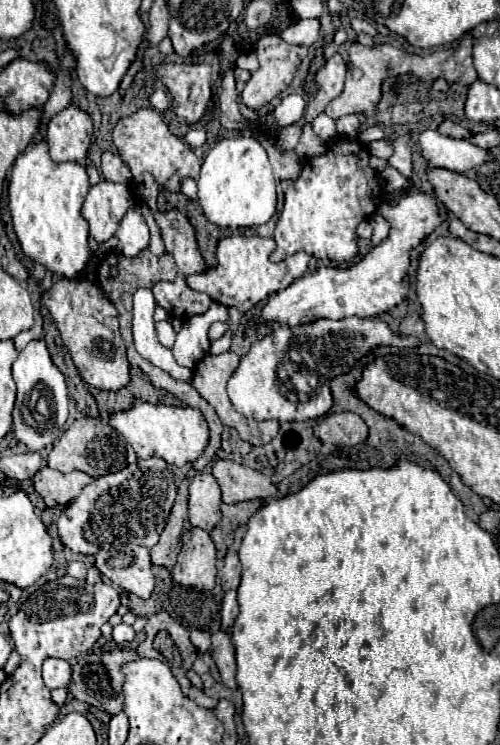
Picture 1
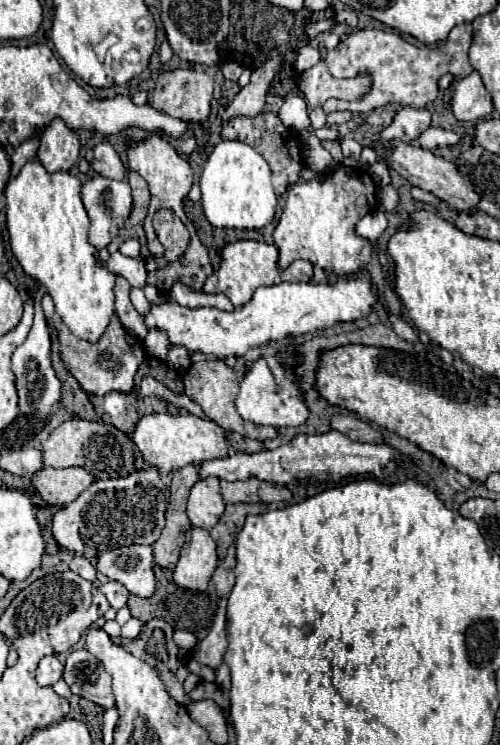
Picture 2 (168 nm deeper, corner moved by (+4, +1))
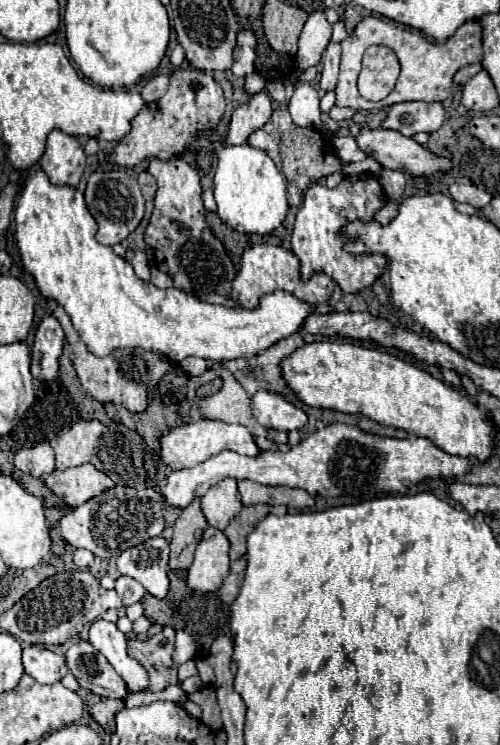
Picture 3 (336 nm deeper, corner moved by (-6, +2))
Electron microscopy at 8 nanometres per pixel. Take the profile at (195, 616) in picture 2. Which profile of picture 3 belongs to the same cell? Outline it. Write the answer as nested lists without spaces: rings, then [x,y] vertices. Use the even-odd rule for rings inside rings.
[[[171,570],[169,572],[169,580],[171,580],[171,598],[155,598],[151,594],[145,594],[143,596],[143,608],[145,608],[145,616],[153,622],[153,624],[161,624],[161,626],[173,626],[175,630],[185,630],[189,634],[195,634],[197,638],[197,646],[199,646],[199,652],[197,652],[197,658],[205,658],[209,648],[211,648],[211,642],[221,634],[225,632],[227,628],[227,610],[229,606],[225,606],[217,594],[203,594],[203,592],[193,592],[191,588],[187,588],[185,584],[185,578],[181,574],[181,570]]]

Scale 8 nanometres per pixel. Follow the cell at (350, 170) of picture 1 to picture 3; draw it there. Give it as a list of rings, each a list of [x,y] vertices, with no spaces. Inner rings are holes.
[[[353,174],[345,176],[337,188],[327,188],[321,182],[309,186],[303,196],[303,204],[297,212],[291,250],[301,262],[301,278],[307,280],[315,272],[325,272],[331,276],[343,292],[359,292],[361,288],[371,286],[385,268],[383,254],[351,254],[345,250],[347,238],[341,232],[349,222],[371,222],[373,214],[385,204],[385,194],[379,180],[373,174]]]

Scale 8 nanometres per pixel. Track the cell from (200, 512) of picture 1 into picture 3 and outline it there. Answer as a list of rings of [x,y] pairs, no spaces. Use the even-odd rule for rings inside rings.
[[[223,478],[201,498],[201,510],[207,518],[207,524],[217,530],[225,530],[229,520],[241,508],[243,504],[237,492],[237,482],[233,478]]]

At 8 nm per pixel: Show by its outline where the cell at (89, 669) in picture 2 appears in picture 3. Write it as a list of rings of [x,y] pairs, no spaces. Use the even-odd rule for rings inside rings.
[[[81,640],[73,644],[67,650],[65,658],[71,674],[79,680],[81,688],[87,688],[103,698],[123,700],[127,696],[127,686],[123,678],[113,670],[107,658],[89,642]]]

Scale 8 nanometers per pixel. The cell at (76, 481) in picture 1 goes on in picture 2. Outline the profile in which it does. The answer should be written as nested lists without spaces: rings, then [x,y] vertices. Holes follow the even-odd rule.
[[[69,467],[69,469],[41,469],[33,475],[31,481],[37,493],[49,505],[61,507],[77,499],[77,495],[81,495],[95,481],[95,477],[81,467]]]

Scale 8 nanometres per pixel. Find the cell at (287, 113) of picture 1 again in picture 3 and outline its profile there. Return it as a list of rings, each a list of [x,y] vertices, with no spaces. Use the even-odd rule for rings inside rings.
[[[299,78],[295,82],[297,82],[297,88],[289,102],[289,112],[291,112],[293,122],[297,126],[305,126],[305,128],[313,128],[321,132],[323,122],[321,122],[321,112],[319,112],[317,90],[309,82],[299,82]]]

